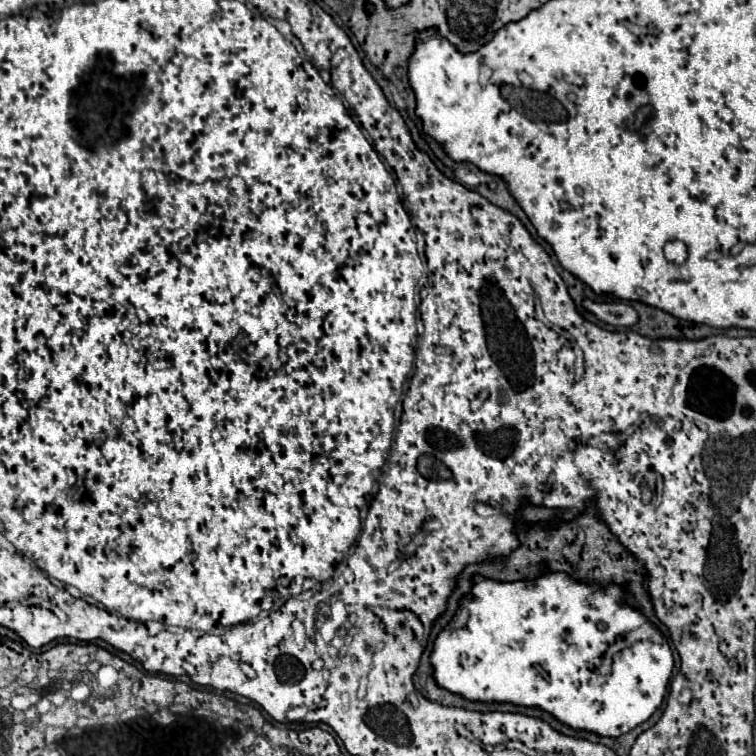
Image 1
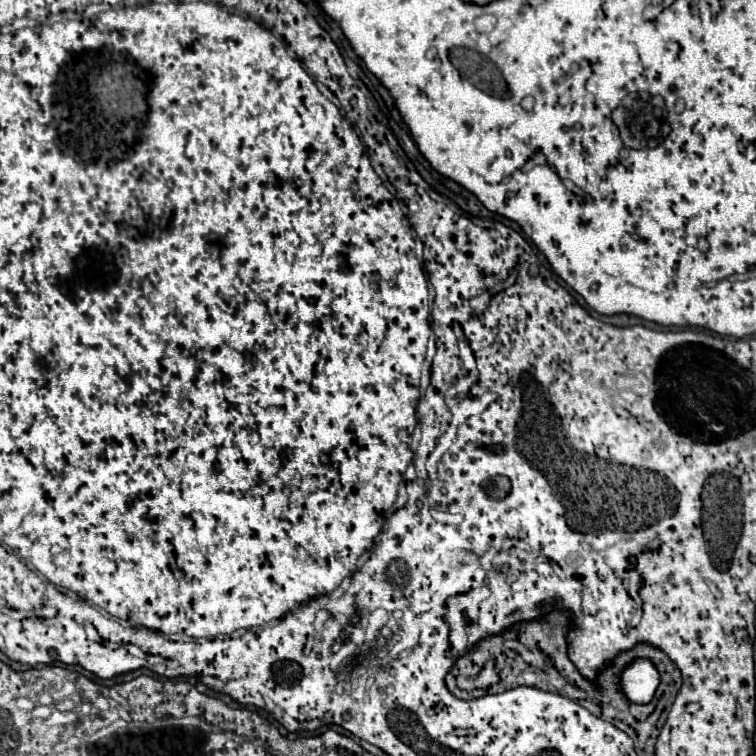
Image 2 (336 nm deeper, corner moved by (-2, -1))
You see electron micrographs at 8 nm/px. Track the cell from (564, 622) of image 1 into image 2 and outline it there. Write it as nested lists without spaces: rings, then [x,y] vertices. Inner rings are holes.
[[[635,658],[623,668],[619,686],[629,704],[649,704],[659,686],[659,670],[655,662],[649,658]]]

